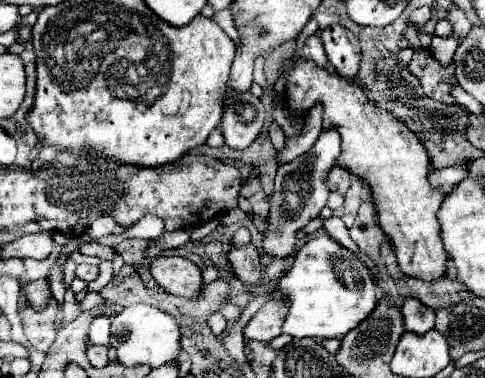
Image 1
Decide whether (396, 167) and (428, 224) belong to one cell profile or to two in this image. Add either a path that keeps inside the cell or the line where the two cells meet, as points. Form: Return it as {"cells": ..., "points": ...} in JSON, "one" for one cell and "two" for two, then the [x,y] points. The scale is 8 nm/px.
{"cells":"one","points":[[409,194]]}

